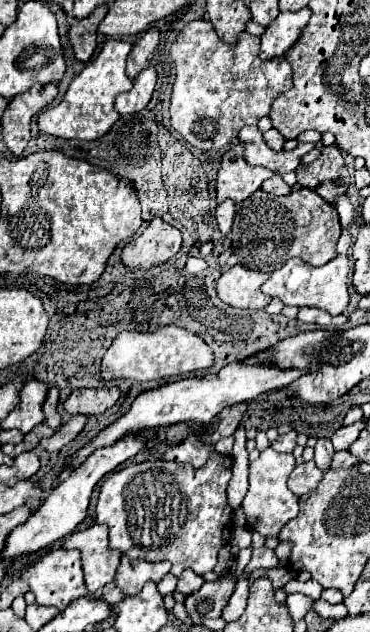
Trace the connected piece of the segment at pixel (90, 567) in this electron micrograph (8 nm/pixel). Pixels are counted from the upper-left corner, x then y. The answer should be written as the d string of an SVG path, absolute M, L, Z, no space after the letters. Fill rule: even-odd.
M91 525L83 531L71 533L63 549L79 549L83 561L83 577L89 591L97 591L109 581L119 565L121 553L107 545L107 527L105 525Z

